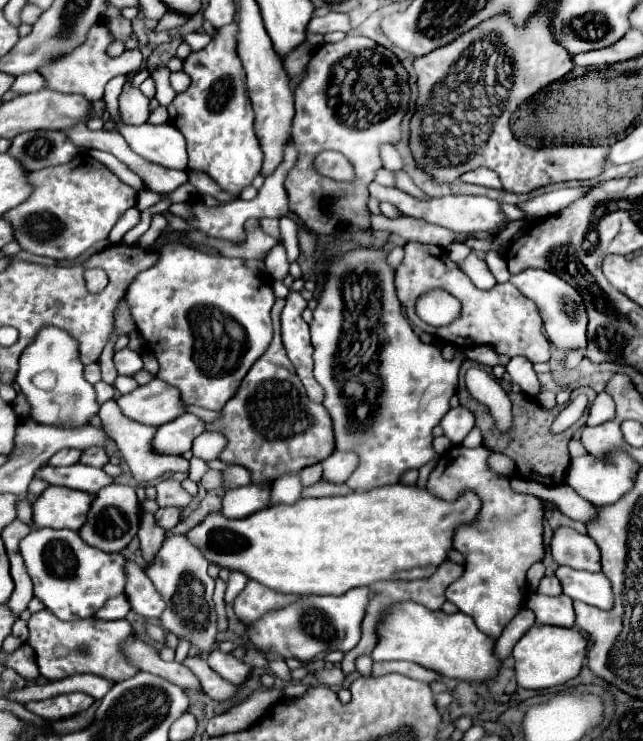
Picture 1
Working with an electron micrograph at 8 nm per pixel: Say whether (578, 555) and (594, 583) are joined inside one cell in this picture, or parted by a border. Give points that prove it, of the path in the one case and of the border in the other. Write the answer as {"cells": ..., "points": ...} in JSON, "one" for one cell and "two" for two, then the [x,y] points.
{"cells":"two","points":[[559,565],[571,566],[572,568],[576,568],[576,570],[585,570],[591,573],[598,573],[601,571]]}

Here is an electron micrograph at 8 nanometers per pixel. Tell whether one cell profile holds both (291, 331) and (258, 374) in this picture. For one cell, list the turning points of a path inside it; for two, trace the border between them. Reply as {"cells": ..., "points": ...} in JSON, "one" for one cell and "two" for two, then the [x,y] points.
{"cells":"two","points":[[286,299],[281,313],[281,337],[284,348],[288,358],[294,365],[298,378],[300,378],[304,385],[308,398],[318,404],[323,404]]}

